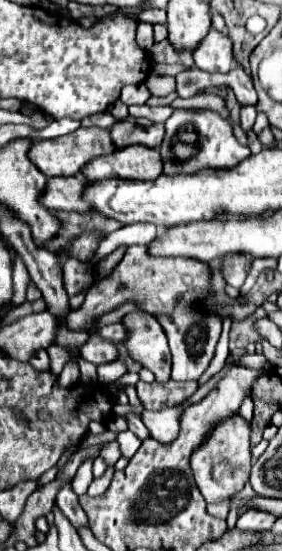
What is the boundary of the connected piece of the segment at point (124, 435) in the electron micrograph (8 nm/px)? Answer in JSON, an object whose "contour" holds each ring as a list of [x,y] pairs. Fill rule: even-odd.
{"contour":[[[118,431],[116,441],[118,441],[118,445],[120,445],[122,455],[128,457],[128,459],[138,451],[138,447],[140,447],[140,443],[142,443],[140,439],[136,439],[136,435],[134,435],[132,431]]]}

